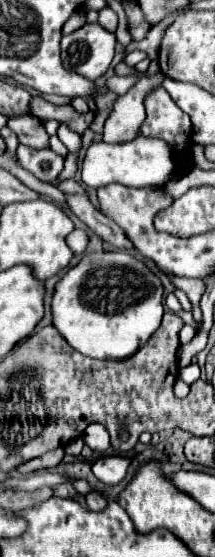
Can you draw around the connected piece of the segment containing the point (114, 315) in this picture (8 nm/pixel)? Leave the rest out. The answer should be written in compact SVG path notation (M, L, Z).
M91 252L57 282L51 312L53 326L83 356L121 360L135 354L159 328L163 318L163 286L143 260L131 252Z

